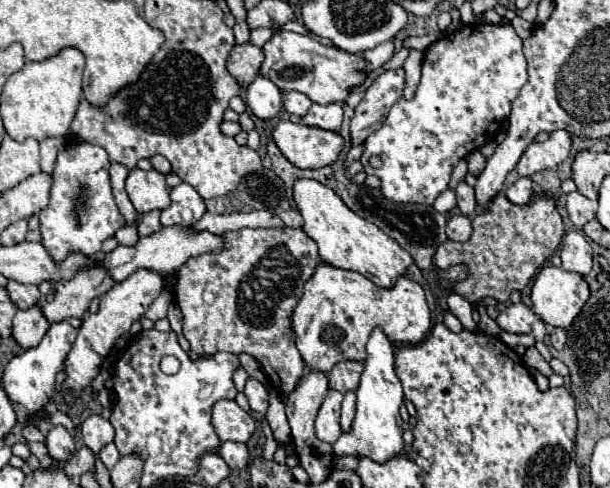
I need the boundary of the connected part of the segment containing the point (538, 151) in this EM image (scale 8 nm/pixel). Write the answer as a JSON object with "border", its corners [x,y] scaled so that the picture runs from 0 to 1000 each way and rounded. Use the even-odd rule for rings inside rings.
{"border":[[[931,266],[905,270],[895,291],[872,291],[856,316],[846,344],[830,365],[830,377],[839,377],[856,361],[872,361],[875,352],[895,344],[911,344],[921,328],[931,324],[934,295],[938,295],[938,275]]]}

